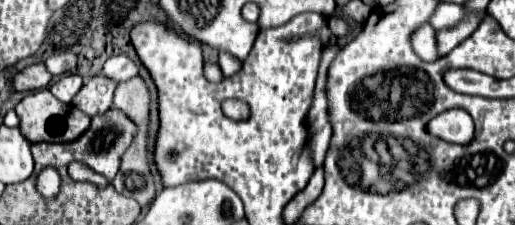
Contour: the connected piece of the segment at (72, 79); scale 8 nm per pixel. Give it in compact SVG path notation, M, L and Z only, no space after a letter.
M68 74L68 76L62 76L58 82L54 82L54 84L50 86L50 92L52 92L58 100L70 104L70 100L74 98L74 94L76 94L80 88L82 88L82 76L80 76L80 74Z

